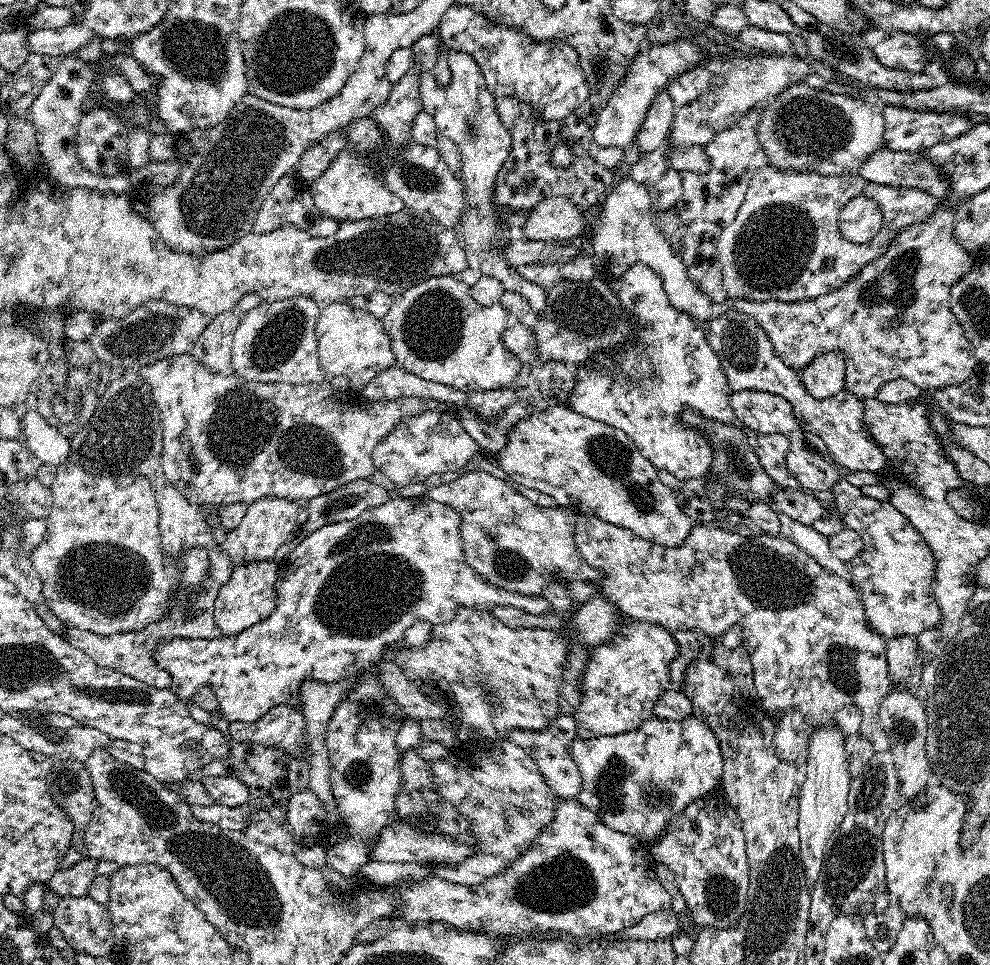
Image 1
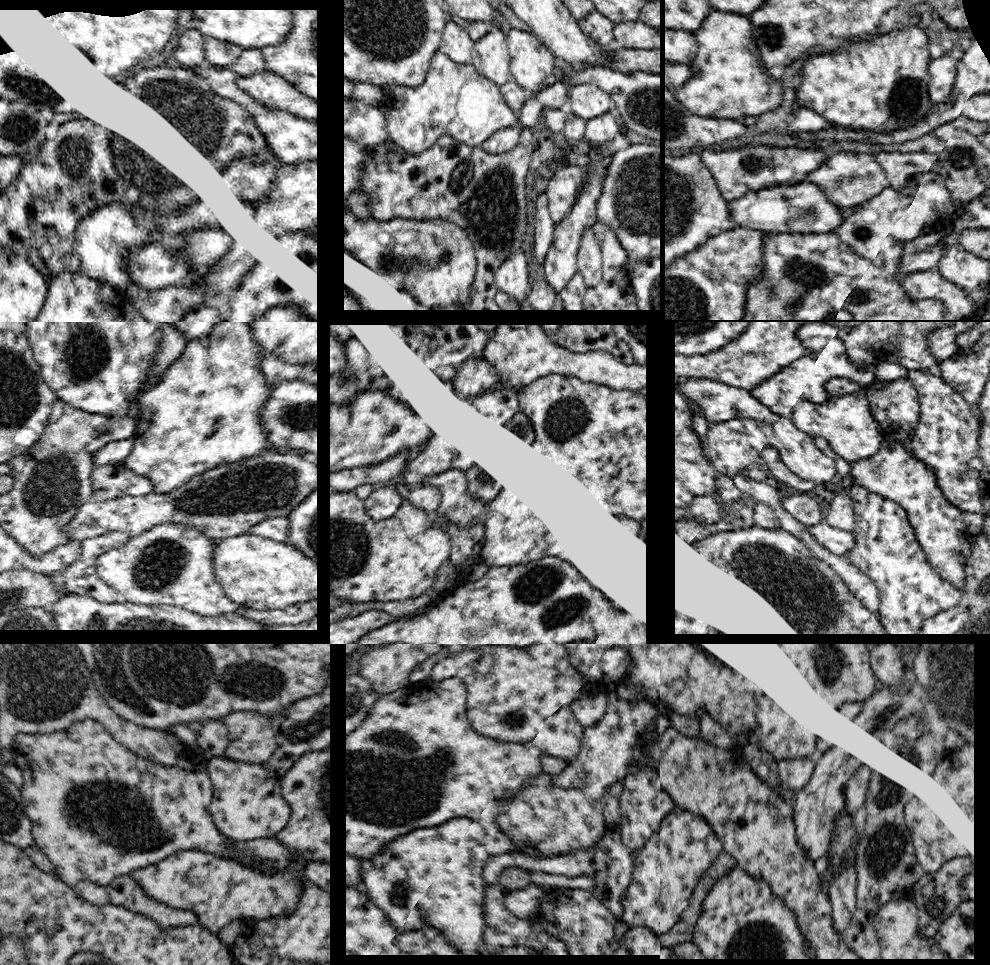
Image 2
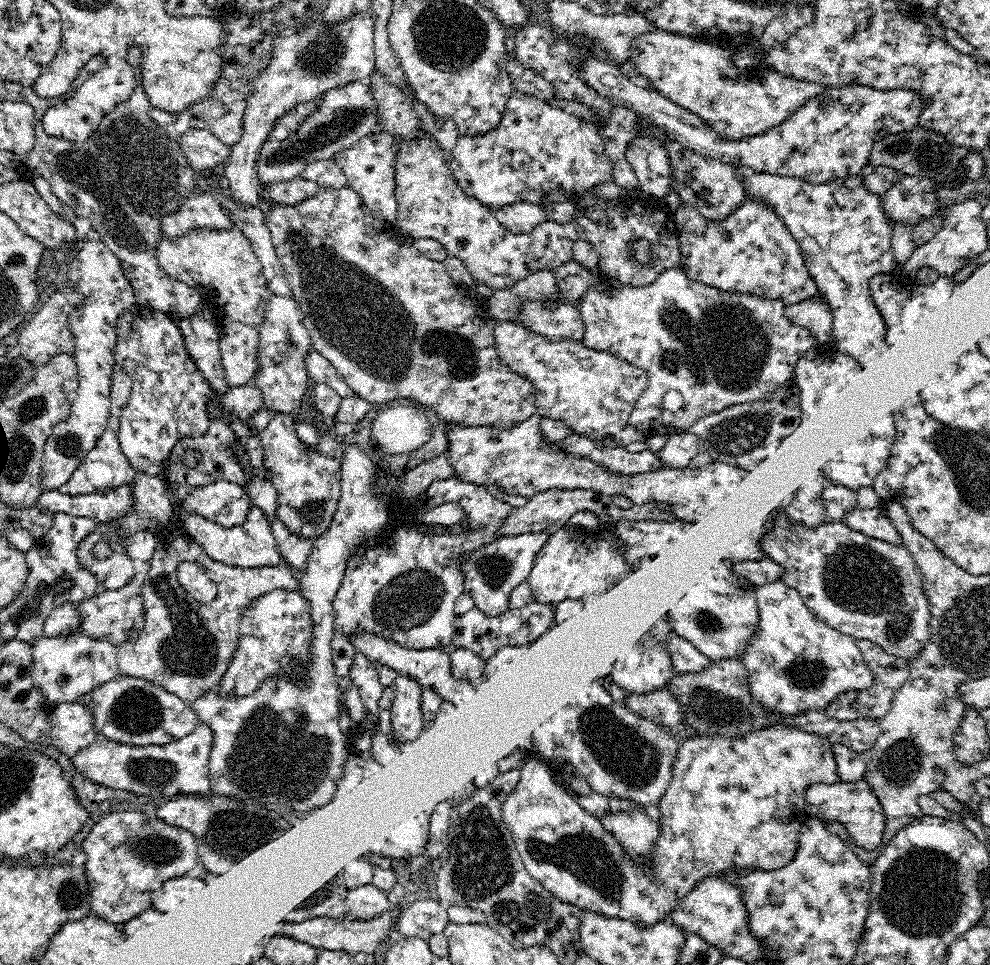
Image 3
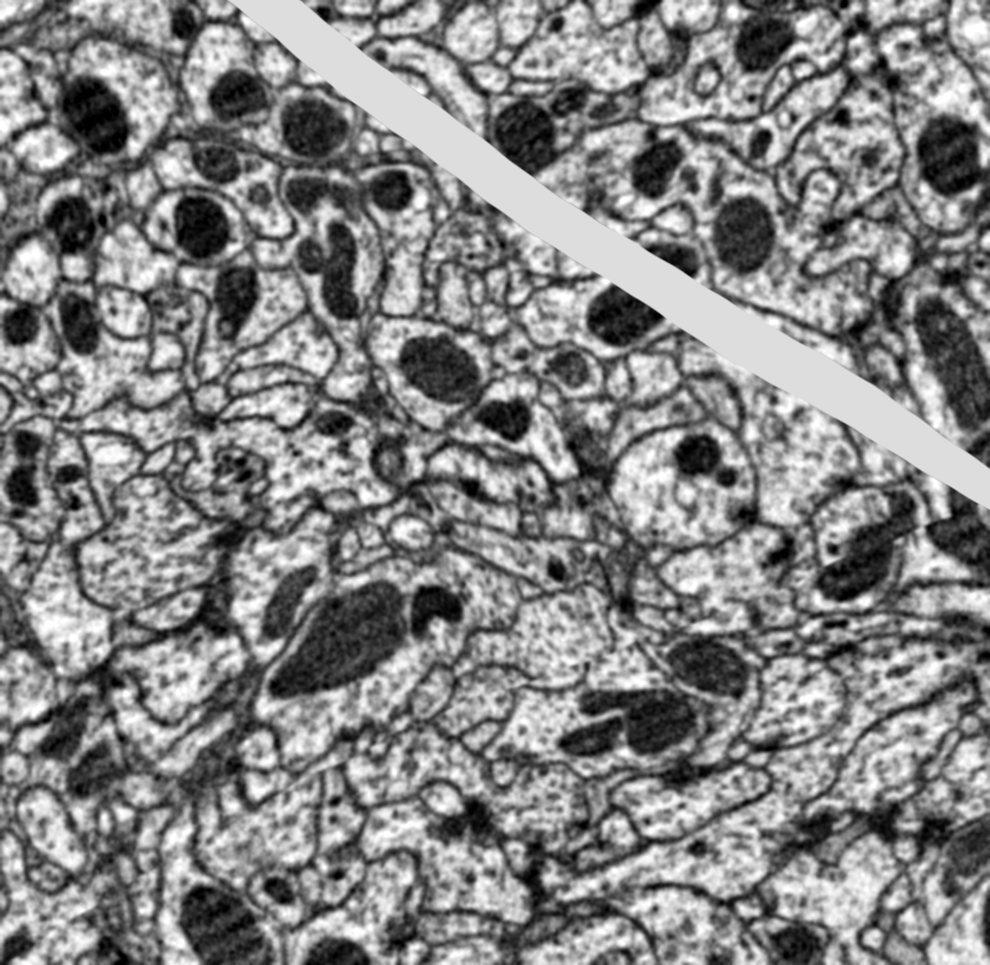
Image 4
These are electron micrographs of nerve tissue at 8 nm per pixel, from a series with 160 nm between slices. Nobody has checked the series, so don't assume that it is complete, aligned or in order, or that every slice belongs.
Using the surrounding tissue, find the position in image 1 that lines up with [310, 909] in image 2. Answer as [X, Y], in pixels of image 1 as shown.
[275, 708]

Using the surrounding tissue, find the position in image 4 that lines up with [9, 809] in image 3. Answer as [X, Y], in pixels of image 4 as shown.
[107, 82]

